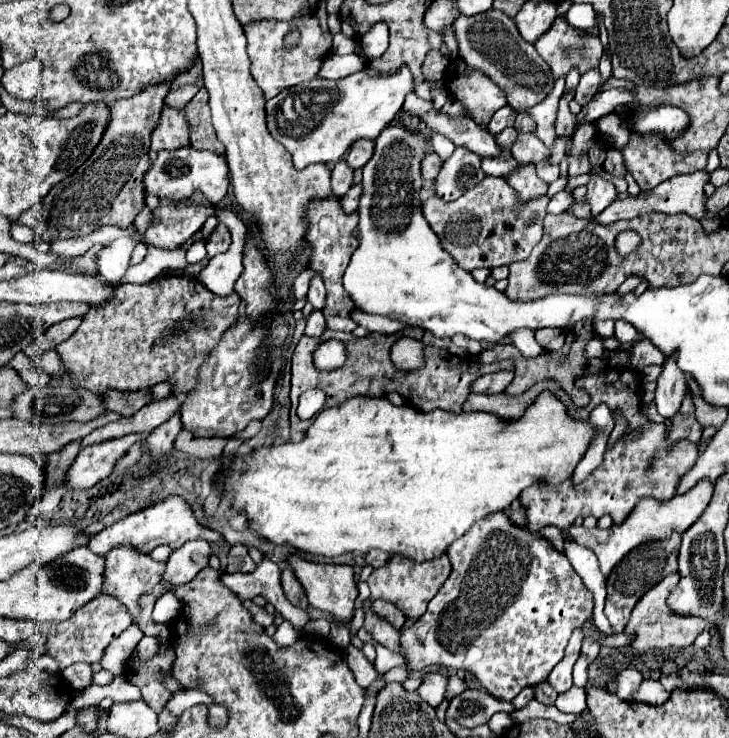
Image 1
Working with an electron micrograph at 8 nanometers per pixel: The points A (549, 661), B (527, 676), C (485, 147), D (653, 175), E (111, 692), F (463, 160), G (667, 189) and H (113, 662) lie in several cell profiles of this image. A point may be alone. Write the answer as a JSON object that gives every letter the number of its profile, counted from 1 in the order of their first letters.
{"A":1,"B":1,"C":2,"D":3,"E":4,"F":5,"G":6,"H":7}

